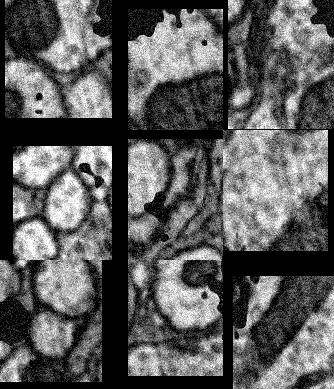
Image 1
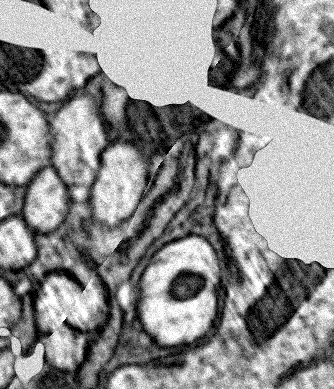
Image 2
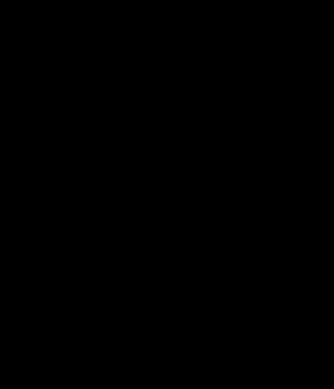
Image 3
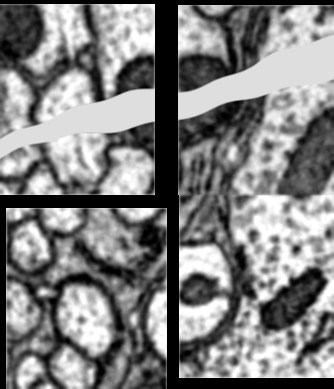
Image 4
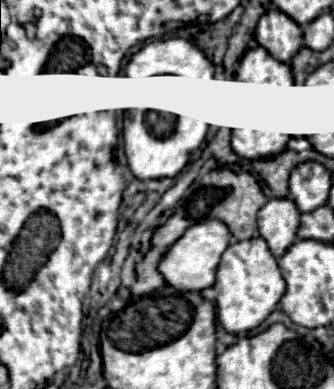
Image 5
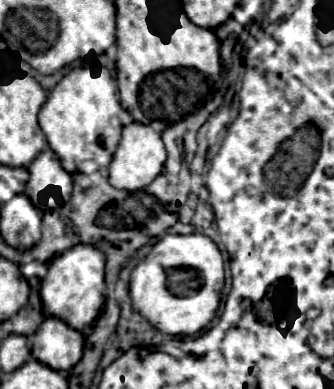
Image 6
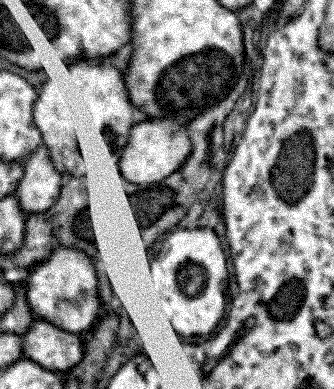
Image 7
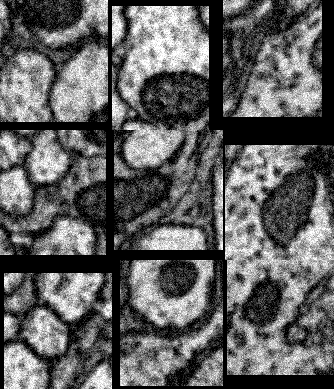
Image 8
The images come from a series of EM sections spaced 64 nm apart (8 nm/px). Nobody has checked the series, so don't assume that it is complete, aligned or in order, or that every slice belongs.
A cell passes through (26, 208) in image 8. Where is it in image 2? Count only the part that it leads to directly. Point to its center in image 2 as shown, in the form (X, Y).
(12, 245)

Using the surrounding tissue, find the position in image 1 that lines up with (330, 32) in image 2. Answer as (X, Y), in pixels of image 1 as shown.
(325, 54)

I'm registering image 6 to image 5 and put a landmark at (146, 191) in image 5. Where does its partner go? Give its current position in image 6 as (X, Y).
(192, 224)

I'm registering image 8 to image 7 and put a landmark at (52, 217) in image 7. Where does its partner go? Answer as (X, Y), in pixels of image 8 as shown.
(62, 192)

